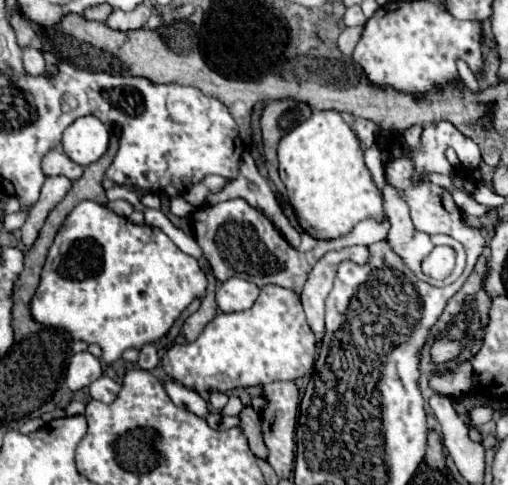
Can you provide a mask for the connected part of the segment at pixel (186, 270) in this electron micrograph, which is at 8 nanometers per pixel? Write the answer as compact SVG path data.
M80 201L56 233L40 275L40 285L30 301L30 313L36 323L64 329L76 341L96 343L102 349L102 361L112 365L126 349L140 351L144 345L162 339L192 299L204 297L206 285L206 275L198 267L198 261L182 253L160 229L134 225L106 205Z

